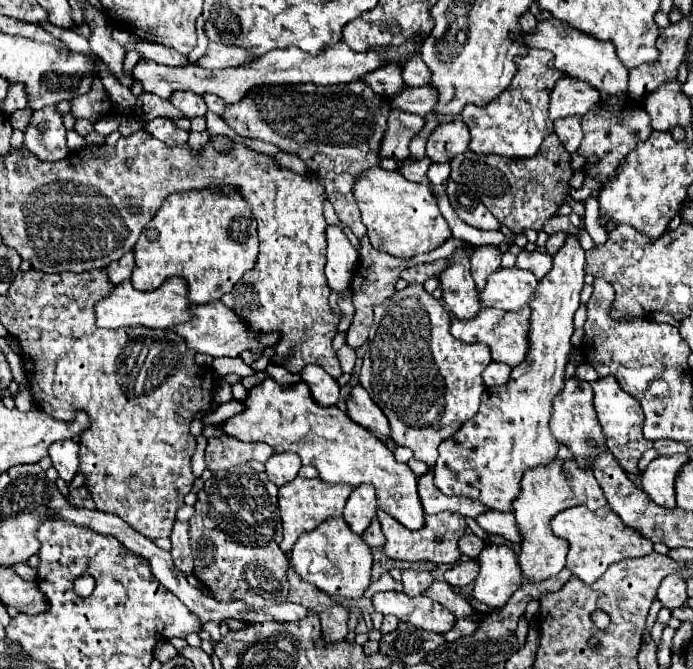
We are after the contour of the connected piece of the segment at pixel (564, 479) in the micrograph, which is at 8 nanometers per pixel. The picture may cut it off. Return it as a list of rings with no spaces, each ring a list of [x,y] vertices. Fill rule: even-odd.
[[[552,460],[552,464],[546,464],[544,468],[532,468],[524,472],[522,476],[522,490],[520,496],[514,500],[512,508],[516,514],[516,522],[520,526],[520,532],[524,536],[522,552],[518,556],[518,564],[522,570],[522,576],[526,582],[540,582],[550,576],[556,576],[566,566],[566,556],[569,543],[566,539],[554,536],[550,532],[550,520],[572,506],[586,504],[588,508],[602,508],[606,506],[606,498],[592,476],[590,468],[580,468],[576,460]]]

